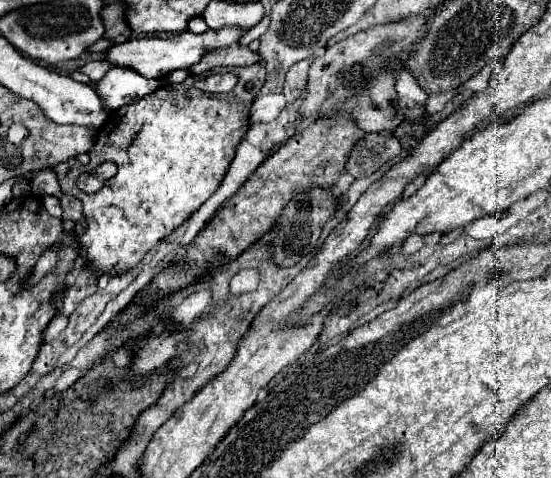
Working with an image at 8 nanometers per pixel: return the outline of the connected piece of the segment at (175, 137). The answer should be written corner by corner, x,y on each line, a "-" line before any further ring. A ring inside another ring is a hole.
256,63
250,67
240,69
238,77
238,97
234,91
230,93
204,93
196,89
192,83
202,77
190,75
186,81
178,85
162,85
158,91
164,91
162,95
146,95
126,107
116,109
108,123
98,129
96,145
92,147
90,163
82,165
74,157
58,163
56,173
60,179
62,193
76,195
84,203
84,217
76,223
76,241
80,257
84,257
84,267
98,279
102,275
116,277
120,273
126,273
128,269
136,267
144,255
158,245
166,235
170,235
174,229
178,229
188,217
204,203
208,201
216,189
220,187
232,159
236,153
236,147
240,139
244,137
248,129
248,113
250,105
264,85
264,65
-
252,81
254,87
246,89
246,83
-
94,161
114,161
118,163
118,173
110,177
104,187
96,195
80,193
76,179
82,173
90,173
96,169

